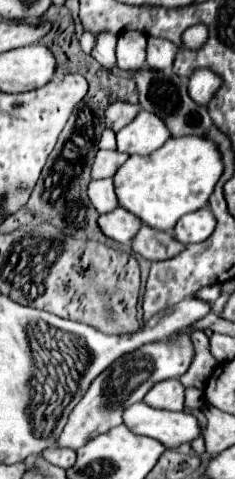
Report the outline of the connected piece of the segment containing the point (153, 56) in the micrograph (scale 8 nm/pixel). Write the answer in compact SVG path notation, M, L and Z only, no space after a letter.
M150 36L147 39L146 51L148 66L154 66L156 70L164 70L164 68L170 68L170 66L172 66L174 56L176 56L176 52L178 52L178 46L174 46L170 40L152 38L152 36Z

